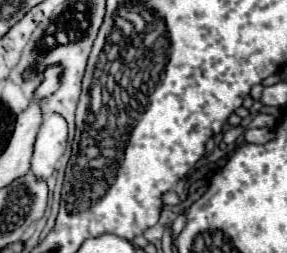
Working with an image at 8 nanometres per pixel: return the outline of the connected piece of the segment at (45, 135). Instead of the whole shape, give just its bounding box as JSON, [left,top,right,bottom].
[32,115,68,181]

